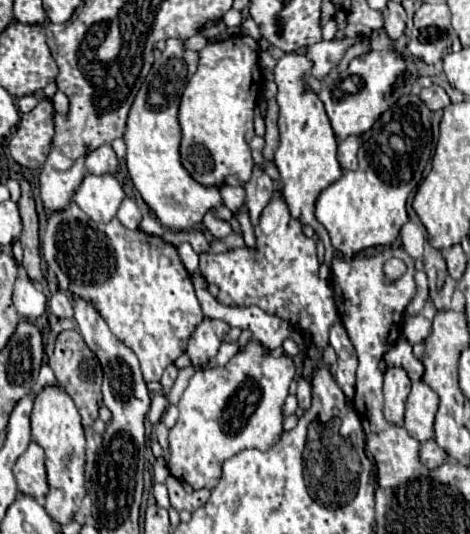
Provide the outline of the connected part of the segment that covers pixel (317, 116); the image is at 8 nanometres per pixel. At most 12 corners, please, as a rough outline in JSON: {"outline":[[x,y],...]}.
{"outline":[[285,53],[273,73],[279,103],[275,165],[291,217],[311,225],[319,193],[341,177],[337,139],[309,59]]}

